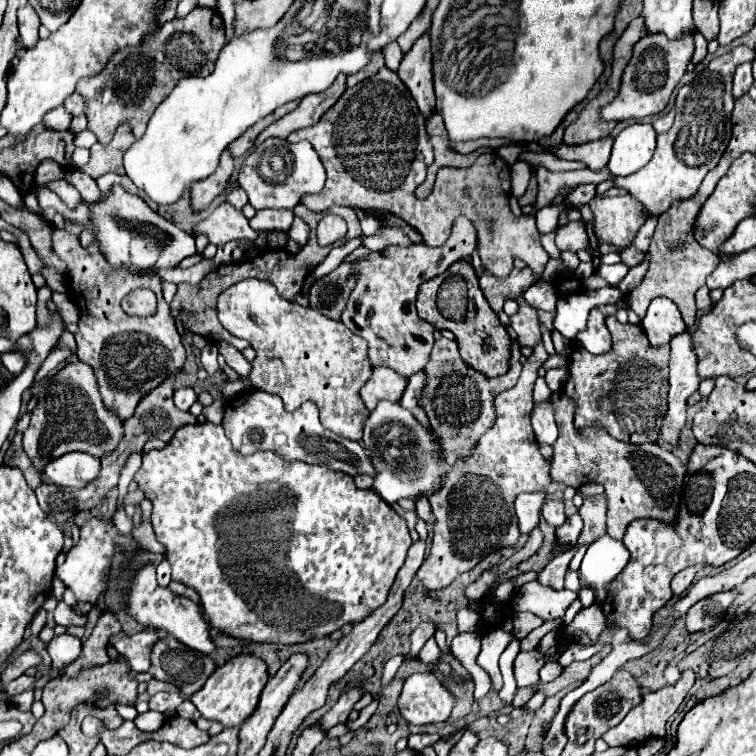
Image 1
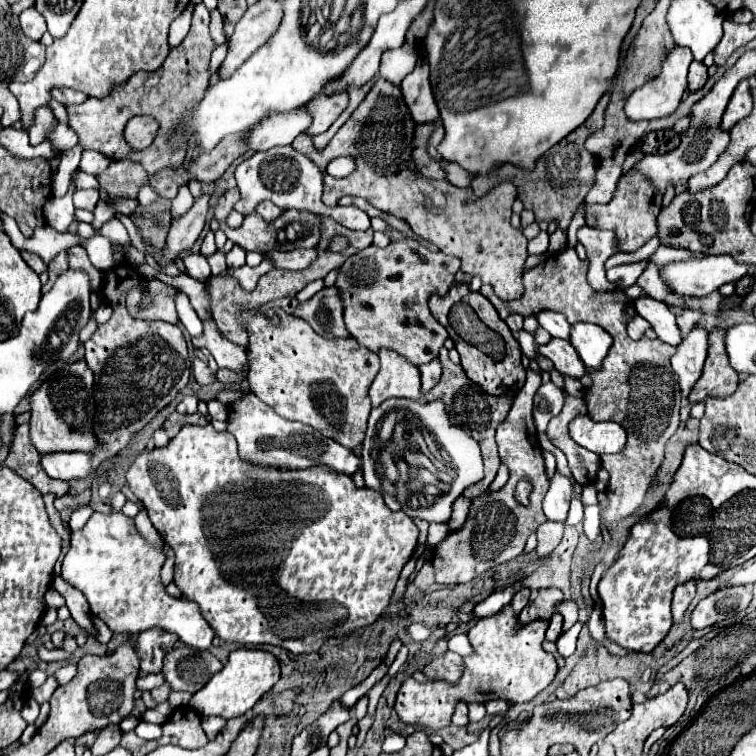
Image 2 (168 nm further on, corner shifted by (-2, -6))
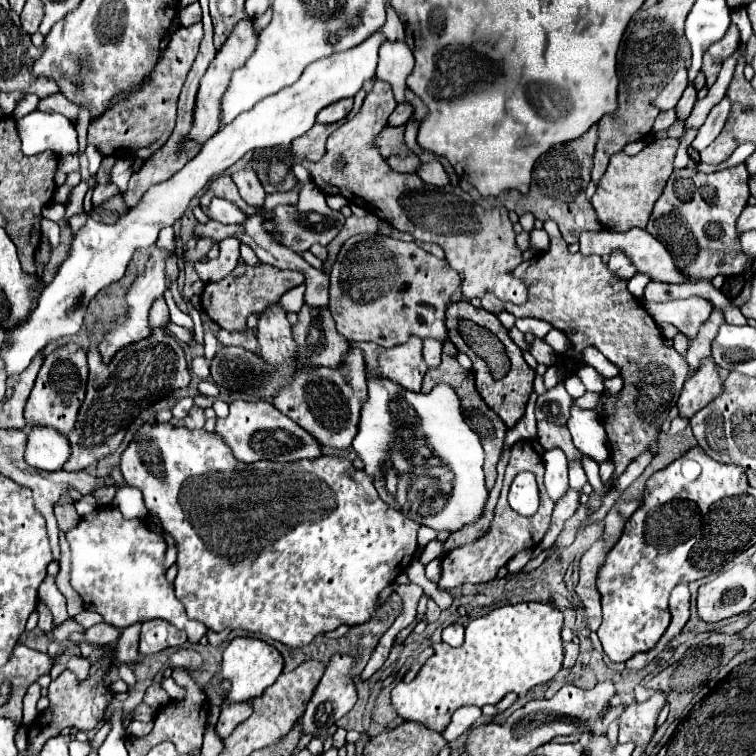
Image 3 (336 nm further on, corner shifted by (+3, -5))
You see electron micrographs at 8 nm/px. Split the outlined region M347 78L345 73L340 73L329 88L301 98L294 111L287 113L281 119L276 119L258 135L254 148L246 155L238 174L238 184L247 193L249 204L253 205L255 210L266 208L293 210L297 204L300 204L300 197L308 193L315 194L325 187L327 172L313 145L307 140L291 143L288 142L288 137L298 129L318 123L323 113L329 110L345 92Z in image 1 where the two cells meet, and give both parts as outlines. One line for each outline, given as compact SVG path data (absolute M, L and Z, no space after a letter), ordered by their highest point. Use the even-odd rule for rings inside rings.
M340 73L329 88L301 98L294 111L287 113L281 119L276 119L275 122L261 131L254 143L254 148L263 144L269 138L288 140L289 135L298 131L298 129L318 123L323 113L329 110L339 100L341 94L345 92L347 78L348 76L345 73Z
M269 138L252 148L239 171L239 186L247 193L249 204L255 210L266 208L292 209L300 204L300 197L317 193L325 187L327 172L315 148L307 140L291 143L288 140Z

